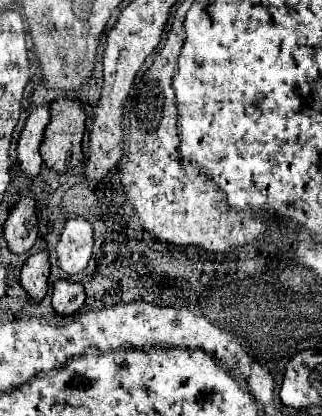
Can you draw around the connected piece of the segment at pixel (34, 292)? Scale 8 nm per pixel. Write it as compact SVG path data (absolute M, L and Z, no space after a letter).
M39 251L37 255L31 255L29 261L21 269L21 287L33 301L41 301L47 293L47 277L49 277L49 255L45 251Z

